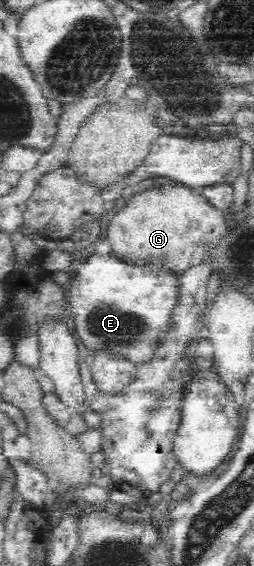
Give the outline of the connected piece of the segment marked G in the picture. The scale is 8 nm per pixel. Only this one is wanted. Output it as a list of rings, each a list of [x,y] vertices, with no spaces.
[[[164,186],[160,190],[130,192],[122,202],[126,206],[118,206],[117,213],[109,221],[105,238],[110,244],[110,252],[126,266],[153,266],[165,270],[167,274],[179,276],[185,270],[203,264],[205,248],[217,241],[227,230],[223,211],[210,206],[199,190],[190,187]]]

